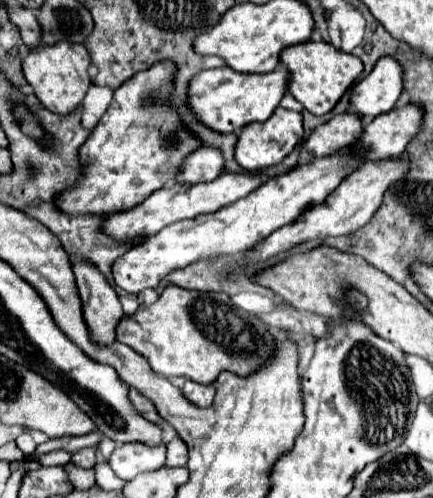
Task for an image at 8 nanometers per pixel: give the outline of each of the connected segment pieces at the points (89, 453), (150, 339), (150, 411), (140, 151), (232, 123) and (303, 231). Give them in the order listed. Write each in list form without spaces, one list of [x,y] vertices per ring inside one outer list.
[[[89,447],[89,449],[77,451],[73,455],[73,459],[71,459],[71,465],[81,467],[81,469],[89,469],[89,467],[93,467],[95,461],[97,461],[97,449],[95,447]]]
[[[169,285],[151,307],[139,307],[129,319],[123,319],[117,327],[117,339],[135,349],[145,359],[149,359],[149,365],[155,373],[165,377],[181,375],[201,385],[213,385],[221,371],[231,371],[239,377],[249,377],[257,369],[261,369],[275,355],[277,349],[277,337],[273,335],[273,331],[257,315],[235,309],[235,305],[225,293],[205,293],[203,309],[203,295],[199,291],[187,291],[175,285]]]
[[[131,389],[131,391],[129,391],[129,399],[131,399],[131,403],[135,405],[135,409],[137,409],[145,419],[149,419],[149,421],[153,421],[153,423],[157,423],[157,425],[165,423],[165,421],[159,417],[155,405],[153,405],[145,395],[141,395],[137,389]]]
[[[161,61],[151,69],[137,73],[115,91],[111,107],[79,149],[81,177],[55,197],[55,203],[63,213],[111,215],[133,209],[173,179],[177,183],[195,185],[219,177],[225,163],[223,155],[213,147],[201,147],[201,143],[183,129],[177,113],[163,103],[165,93],[173,87],[173,71],[175,65],[171,61]]]
[[[217,67],[201,71],[193,77],[187,89],[187,105],[191,113],[205,127],[217,133],[235,133],[249,123],[263,123],[279,105],[281,97],[287,91],[289,73],[283,67],[277,67],[265,75],[235,73],[229,67]]]
[[[385,159],[385,161],[377,161],[377,163],[371,163],[371,161],[363,161],[363,163],[365,165],[359,165],[353,173],[349,173],[341,181],[341,185],[333,193],[329,193],[329,197],[323,203],[309,207],[305,213],[301,213],[301,217],[297,221],[277,229],[267,239],[257,243],[255,249],[247,253],[245,261],[249,261],[249,263],[267,261],[273,255],[285,253],[285,251],[289,251],[289,249],[293,249],[293,247],[297,247],[301,243],[307,243],[311,239],[349,235],[349,233],[357,231],[359,227],[363,227],[373,217],[373,213],[379,209],[383,193],[389,189],[389,185],[399,181],[407,173],[409,161],[407,159],[403,159],[403,161],[399,161],[399,159]]]

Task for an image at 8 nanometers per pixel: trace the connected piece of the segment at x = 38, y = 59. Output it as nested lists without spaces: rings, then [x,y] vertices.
[[[57,41],[57,45],[41,45],[37,49],[31,49],[25,61],[21,63],[21,69],[41,105],[53,113],[67,115],[81,103],[81,99],[87,93],[87,87],[91,85],[91,79],[87,75],[89,65],[91,57],[83,45]]]

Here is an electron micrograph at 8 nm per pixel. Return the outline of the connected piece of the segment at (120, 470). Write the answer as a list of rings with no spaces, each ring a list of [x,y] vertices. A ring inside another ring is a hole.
[[[145,443],[119,445],[109,457],[109,465],[119,479],[131,481],[139,473],[161,469],[165,465],[165,443],[155,447]]]

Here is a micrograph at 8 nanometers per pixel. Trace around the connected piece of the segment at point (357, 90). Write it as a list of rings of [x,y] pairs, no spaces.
[[[381,57],[373,71],[351,91],[349,103],[355,109],[355,115],[369,119],[389,113],[403,91],[401,79],[401,65],[393,57]]]

